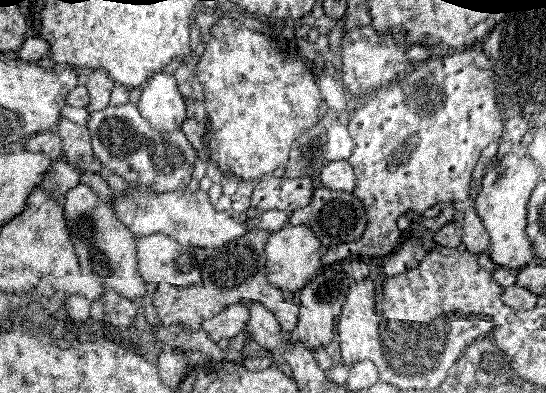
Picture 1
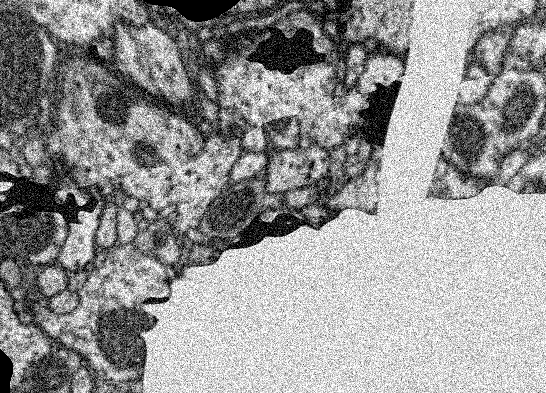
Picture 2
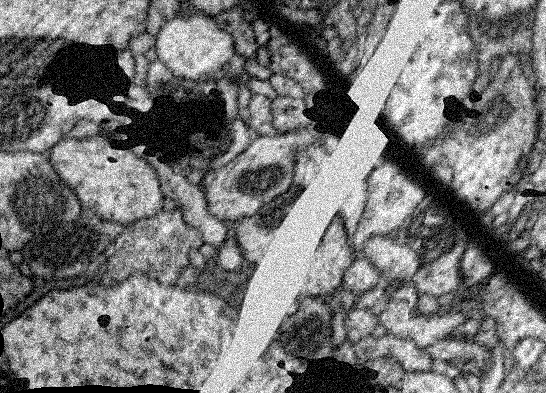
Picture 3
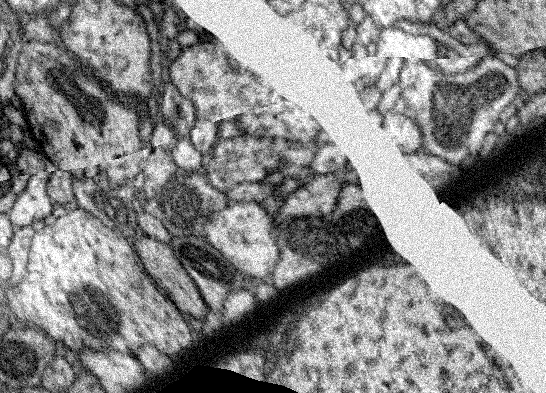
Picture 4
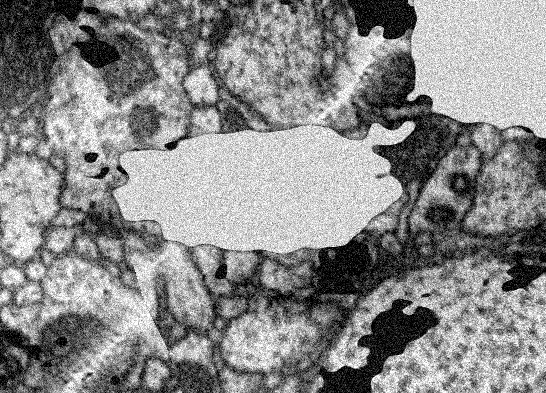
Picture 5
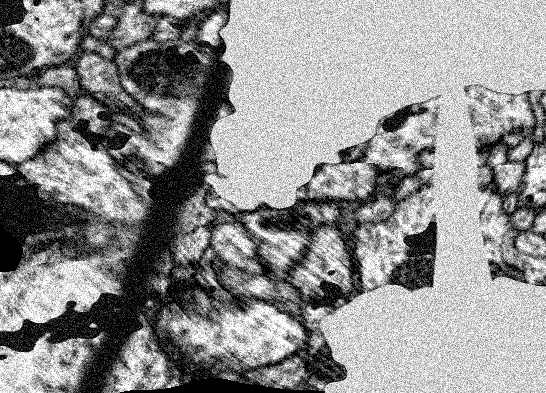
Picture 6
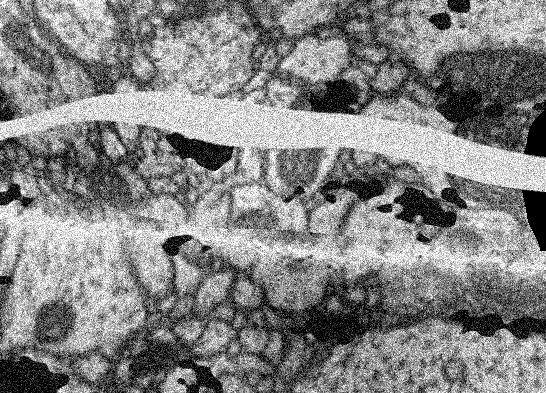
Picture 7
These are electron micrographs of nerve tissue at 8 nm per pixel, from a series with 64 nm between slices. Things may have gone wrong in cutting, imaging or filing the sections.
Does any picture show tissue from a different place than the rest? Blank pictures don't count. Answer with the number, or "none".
none

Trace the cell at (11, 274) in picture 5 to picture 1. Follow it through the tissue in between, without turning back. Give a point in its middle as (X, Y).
(537, 278)

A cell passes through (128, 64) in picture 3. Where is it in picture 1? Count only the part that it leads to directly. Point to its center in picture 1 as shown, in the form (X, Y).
(75, 145)

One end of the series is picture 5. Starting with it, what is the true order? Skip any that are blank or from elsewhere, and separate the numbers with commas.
5, 6, 1, 2, 4, 7, 3

